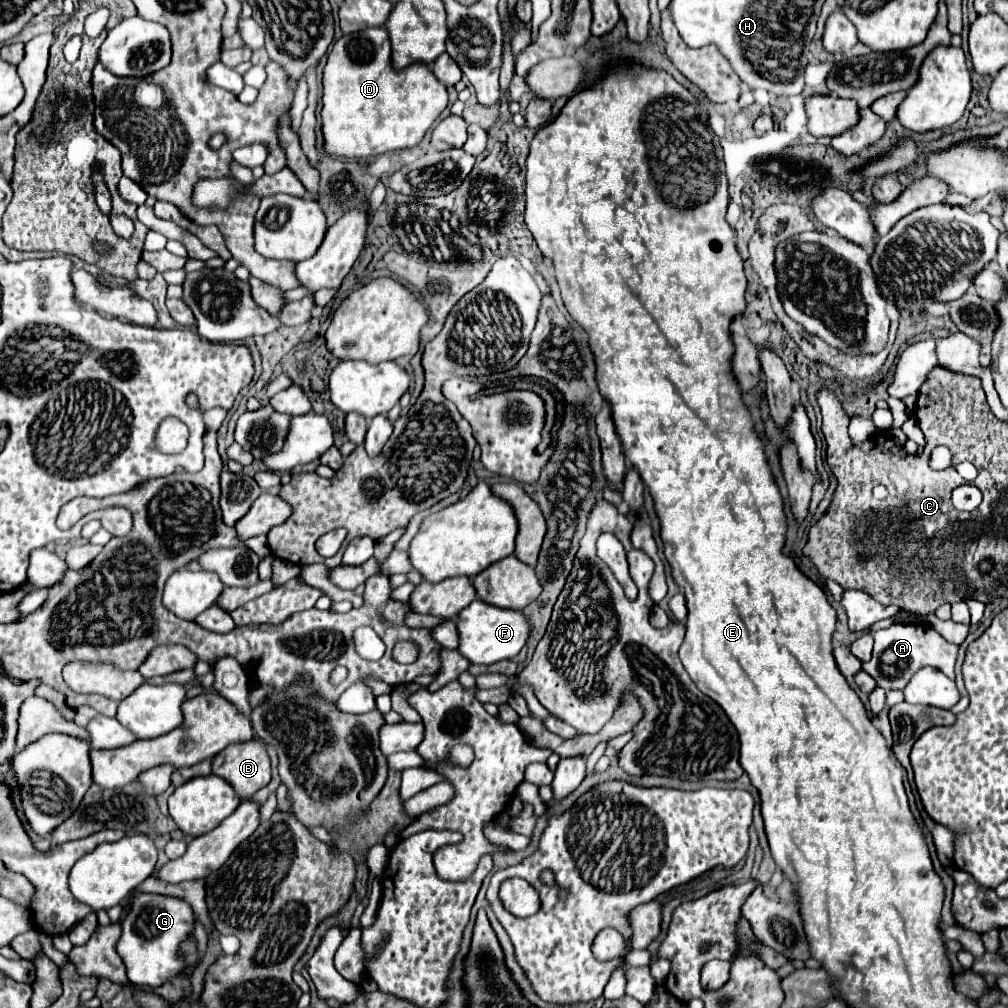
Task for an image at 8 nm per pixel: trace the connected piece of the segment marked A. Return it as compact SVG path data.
M891 624L885 630L873 632L875 638L875 648L873 648L873 658L863 664L863 670L875 678L875 682L885 688L905 688L907 680L923 666L933 666L939 668L943 674L953 678L953 666L957 658L957 646L947 642L937 630L925 624Z

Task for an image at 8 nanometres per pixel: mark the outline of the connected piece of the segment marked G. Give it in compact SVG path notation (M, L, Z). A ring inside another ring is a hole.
M133 892L131 906L121 922L121 938L117 942L117 954L127 966L127 978L135 986L161 986L165 980L179 976L185 968L185 960L177 954L179 944L193 934L193 908L185 900L175 900L173 896Z

